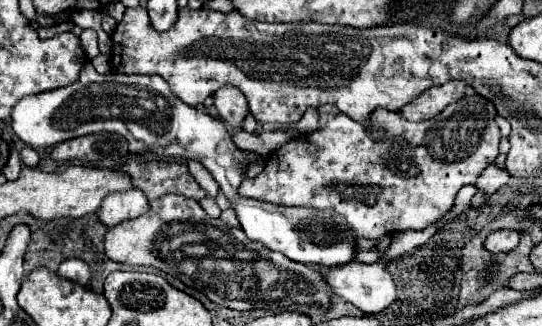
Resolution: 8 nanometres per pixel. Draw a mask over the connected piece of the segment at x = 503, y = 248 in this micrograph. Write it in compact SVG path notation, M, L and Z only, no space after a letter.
M496 230L484 240L484 248L492 254L506 254L518 246L520 234L510 234L510 230Z

